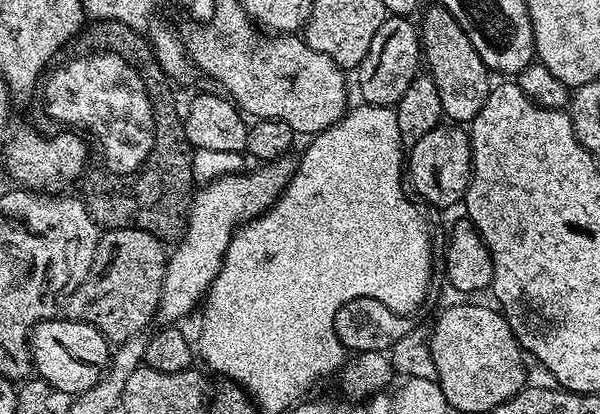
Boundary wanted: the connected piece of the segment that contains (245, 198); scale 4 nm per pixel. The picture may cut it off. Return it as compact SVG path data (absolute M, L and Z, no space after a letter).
M284 156L277 162L256 165L256 170L248 169L244 173L200 185L192 193L182 235L174 243L175 251L172 249L167 256L167 271L161 284L157 311L158 317L167 321L164 323L178 323L175 322L178 318L185 317L195 305L198 307L204 301L213 280L219 275L223 257L235 231L267 213L290 184L296 163L289 159Z

